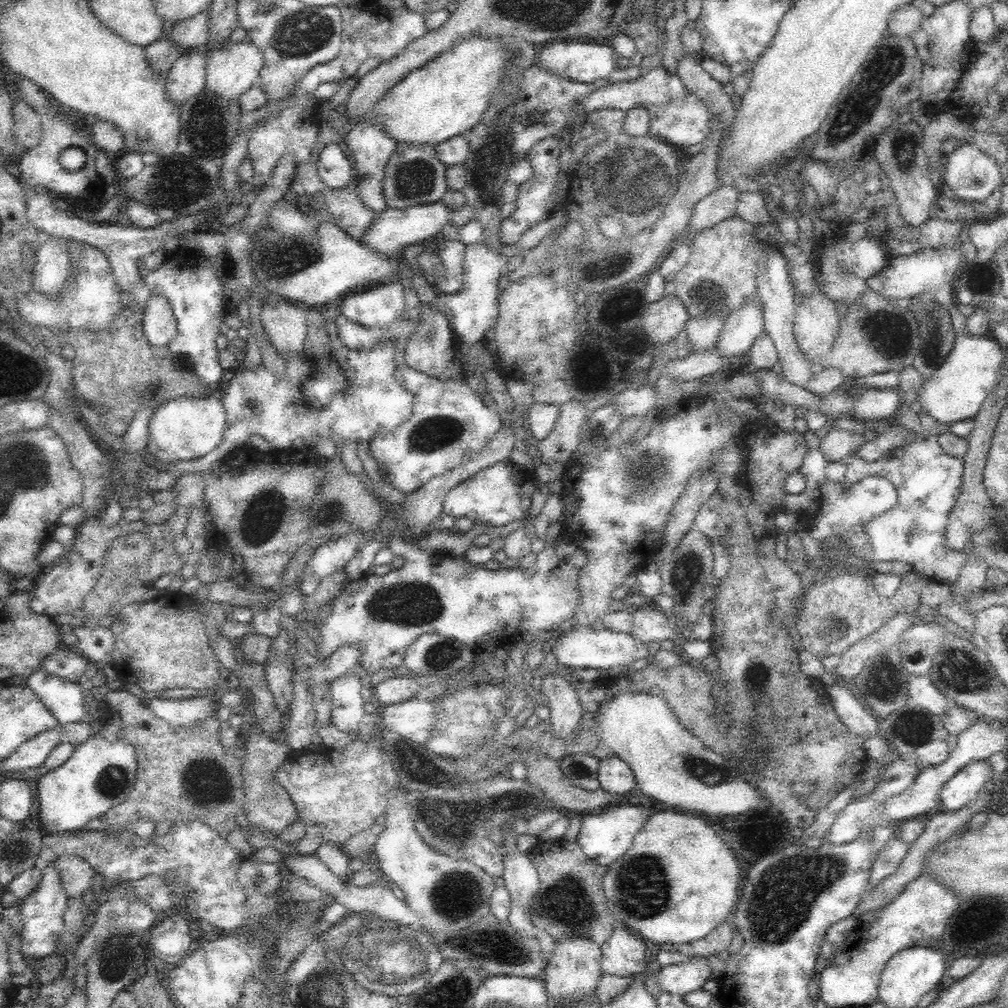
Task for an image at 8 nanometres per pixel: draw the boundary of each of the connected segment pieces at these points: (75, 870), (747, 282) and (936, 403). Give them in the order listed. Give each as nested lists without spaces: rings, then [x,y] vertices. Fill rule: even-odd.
[[[63,854],[53,860],[53,866],[70,900],[82,898],[86,890],[91,888],[92,876],[96,872],[86,862],[86,859],[76,854]]]
[[[734,214],[694,235],[689,247],[691,253],[688,263],[675,279],[675,296],[686,307],[691,318],[711,315],[726,318],[752,304],[758,304],[763,309],[758,295],[757,275],[759,267],[767,264],[764,257],[766,250],[778,246],[771,246],[764,238],[758,238],[755,224]]]
[[[957,334],[954,347],[944,362],[934,370],[929,379],[923,381],[918,391],[918,401],[922,405],[921,412],[931,416],[941,424],[954,424],[960,420],[973,418],[981,409],[991,386],[997,380],[1001,360],[1006,347],[996,340]]]

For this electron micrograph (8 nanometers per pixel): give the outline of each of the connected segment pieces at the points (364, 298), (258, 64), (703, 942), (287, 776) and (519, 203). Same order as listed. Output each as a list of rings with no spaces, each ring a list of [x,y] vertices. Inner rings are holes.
[[[384,282],[372,290],[352,292],[338,302],[342,317],[367,328],[384,328],[405,310],[400,282]]]
[[[227,41],[223,46],[210,50],[206,57],[206,91],[222,100],[239,100],[246,90],[256,86],[260,69],[264,64],[261,50],[251,44],[251,41]]]
[[[725,921],[721,925],[715,926],[712,932],[700,940],[679,945],[668,944],[662,946],[662,950],[678,950],[692,958],[708,958],[708,956],[720,954],[724,950],[728,951],[734,934],[736,934],[734,926],[732,927]]]
[[[356,738],[350,746],[336,750],[328,748],[326,752],[310,752],[310,750],[292,751],[285,764],[280,766],[277,773],[278,783],[289,793],[292,803],[298,814],[298,821],[307,827],[318,826],[322,829],[322,837],[329,843],[342,846],[350,837],[358,832],[370,829],[378,818],[385,816],[387,812],[389,793],[399,786],[400,780],[390,756],[382,748],[374,748],[368,742]]]
[[[552,135],[541,141],[536,141],[533,148],[529,150],[528,160],[532,167],[532,178],[520,184],[516,198],[516,209],[500,224],[499,237],[502,246],[518,245],[528,230],[534,229],[534,226],[544,222],[554,212],[556,192],[558,192],[558,184],[560,184],[562,177],[559,156],[564,143],[562,136]]]

